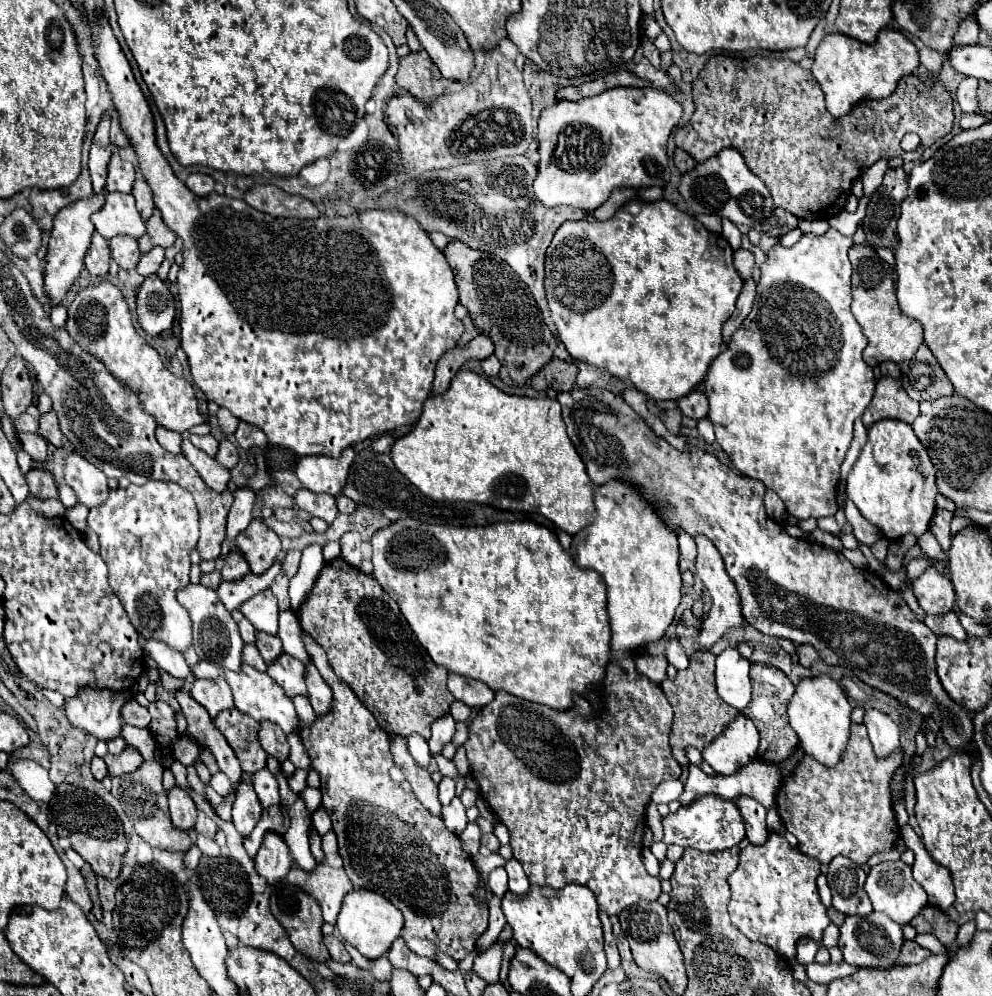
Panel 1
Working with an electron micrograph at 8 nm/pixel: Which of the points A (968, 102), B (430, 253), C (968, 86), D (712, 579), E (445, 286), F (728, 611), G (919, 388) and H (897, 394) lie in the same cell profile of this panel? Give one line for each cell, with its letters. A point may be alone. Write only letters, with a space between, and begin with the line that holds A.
A C
B E
D F
G
H

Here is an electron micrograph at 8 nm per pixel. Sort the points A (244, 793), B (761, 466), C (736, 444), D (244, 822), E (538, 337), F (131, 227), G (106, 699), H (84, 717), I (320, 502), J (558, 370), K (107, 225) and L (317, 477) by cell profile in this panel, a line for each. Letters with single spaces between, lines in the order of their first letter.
A D
B C
E
F K
G H
I
J
L

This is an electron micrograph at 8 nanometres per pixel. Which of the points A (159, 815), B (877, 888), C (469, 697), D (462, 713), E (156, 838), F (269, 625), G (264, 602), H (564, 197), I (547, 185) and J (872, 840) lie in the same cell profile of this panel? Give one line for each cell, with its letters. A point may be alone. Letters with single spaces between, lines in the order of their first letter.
A E
B
C
D
F G
H I
J

